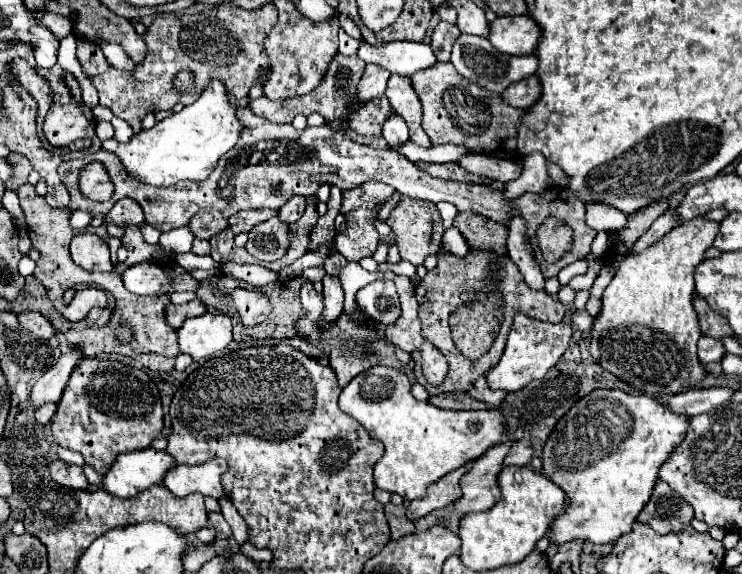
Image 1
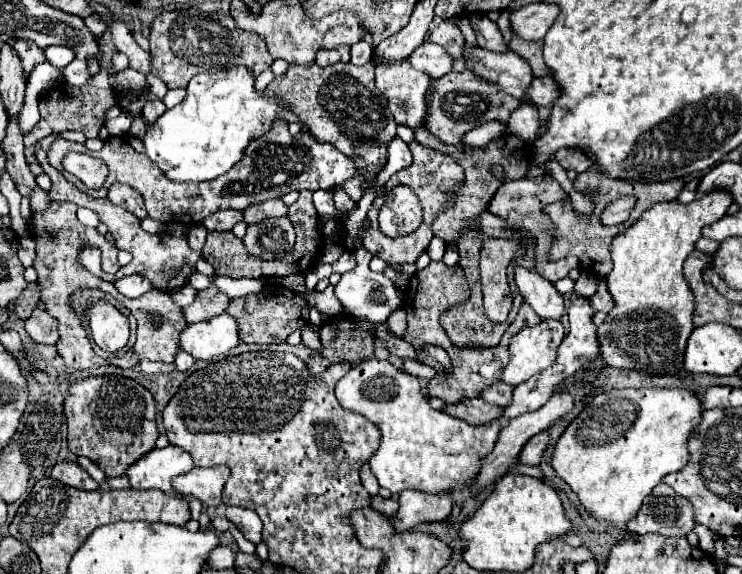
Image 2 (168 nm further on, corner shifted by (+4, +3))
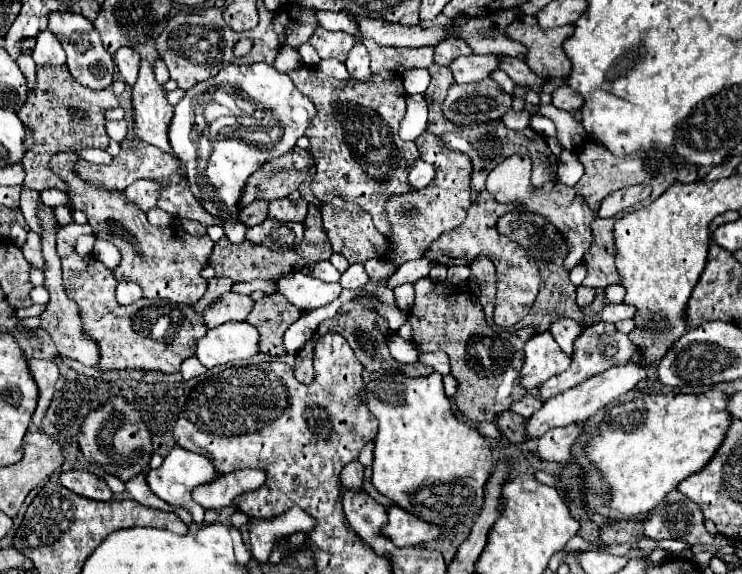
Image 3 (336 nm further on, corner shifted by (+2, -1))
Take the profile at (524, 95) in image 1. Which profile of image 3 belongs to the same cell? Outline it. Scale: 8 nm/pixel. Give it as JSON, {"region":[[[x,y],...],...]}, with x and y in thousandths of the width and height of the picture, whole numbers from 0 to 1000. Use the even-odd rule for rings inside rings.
{"region":[[[757,148],[752,152],[747,162],[744,162],[744,179],[757,190],[757,193],[765,193],[765,197],[776,197],[782,193],[787,172],[779,159],[774,159],[768,148]]]}

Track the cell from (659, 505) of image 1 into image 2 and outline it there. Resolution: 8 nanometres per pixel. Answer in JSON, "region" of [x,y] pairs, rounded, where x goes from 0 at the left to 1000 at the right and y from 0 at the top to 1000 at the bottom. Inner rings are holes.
{"region":[[[898,841],[881,848],[881,855],[868,869],[860,897],[844,915],[849,929],[889,929],[898,936],[927,932],[933,918],[935,894],[930,873],[916,866]]]}

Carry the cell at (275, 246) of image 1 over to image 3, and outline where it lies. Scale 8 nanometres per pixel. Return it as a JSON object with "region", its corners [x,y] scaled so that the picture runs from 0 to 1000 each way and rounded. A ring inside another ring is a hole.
{"region":[[[358,382],[356,389],[337,395],[332,406],[332,416],[348,427],[358,427],[367,437],[375,437],[380,430],[383,437],[394,437],[410,416],[410,392]]]}

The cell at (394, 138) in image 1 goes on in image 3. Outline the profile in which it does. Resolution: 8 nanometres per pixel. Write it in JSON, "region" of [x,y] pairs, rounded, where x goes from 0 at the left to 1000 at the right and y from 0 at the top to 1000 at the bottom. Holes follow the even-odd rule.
{"region":[[[561,280],[550,301],[550,312],[553,312],[553,322],[561,329],[577,326],[585,315],[585,291],[574,280]]]}

